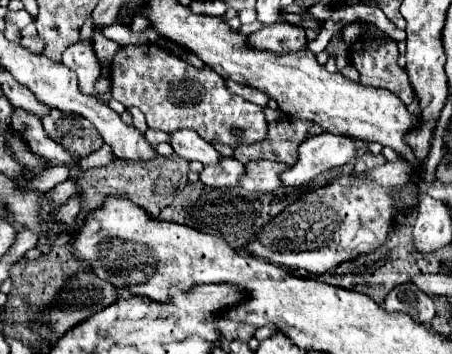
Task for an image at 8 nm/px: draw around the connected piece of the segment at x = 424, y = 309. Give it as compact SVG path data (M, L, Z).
M404 283L394 287L384 299L384 309L408 313L416 323L424 327L430 327L430 321L436 313L436 305L432 297L422 293L414 283Z

